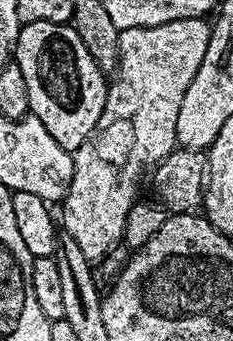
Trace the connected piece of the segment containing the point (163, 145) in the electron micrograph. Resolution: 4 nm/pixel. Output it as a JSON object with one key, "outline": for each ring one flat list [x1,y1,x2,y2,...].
{"outline":[[193,16,160,26,123,28,119,31,118,66,114,69,106,90,104,110,89,138,72,154,74,169,71,184,66,196,60,201,61,227,65,235,74,239,76,246,80,246,84,258,92,262,103,260,117,244,123,243,124,222,128,219,128,210,132,210,139,199,138,183,141,182,142,175,145,172,147,175,178,144,176,118,180,118,184,94,188,94,188,86,192,86,192,78,196,78,196,70,200,70,200,62,204,62,204,54,208,54,211,27,209,19]]}

